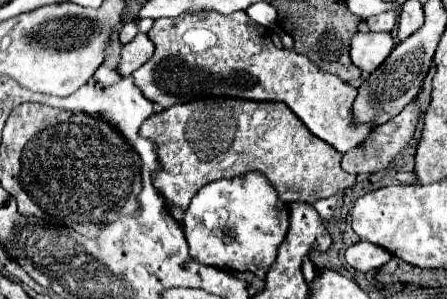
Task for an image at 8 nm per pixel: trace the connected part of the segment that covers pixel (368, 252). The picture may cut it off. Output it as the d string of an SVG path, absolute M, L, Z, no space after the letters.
M360 241L345 251L347 263L362 273L367 273L372 269L379 269L391 257L392 255L388 251L384 251L382 247L374 247L368 241Z

